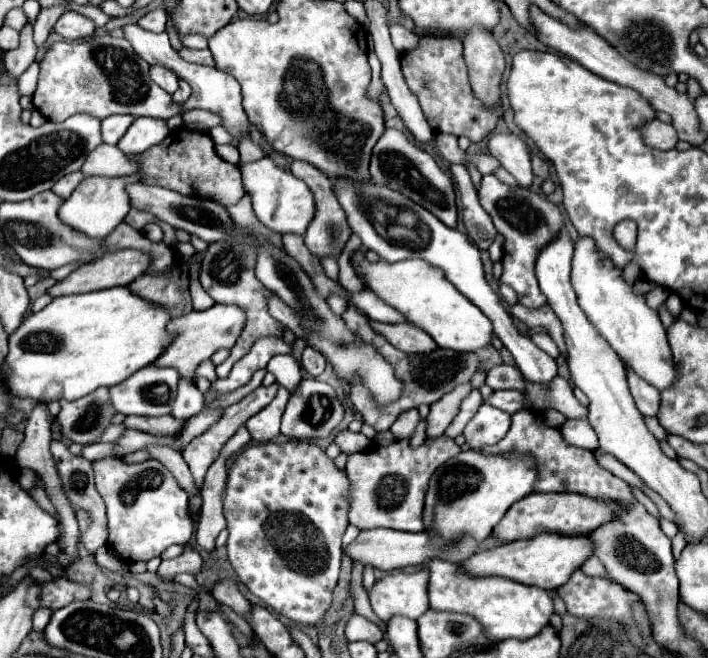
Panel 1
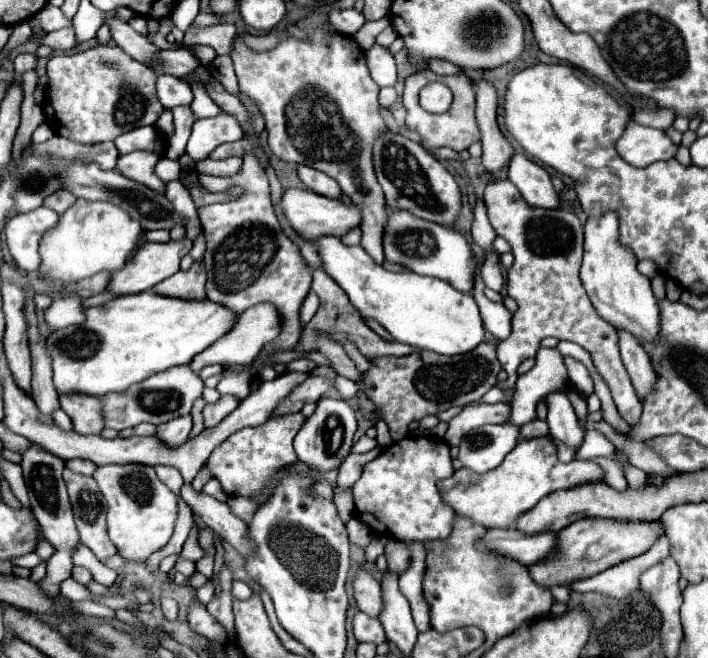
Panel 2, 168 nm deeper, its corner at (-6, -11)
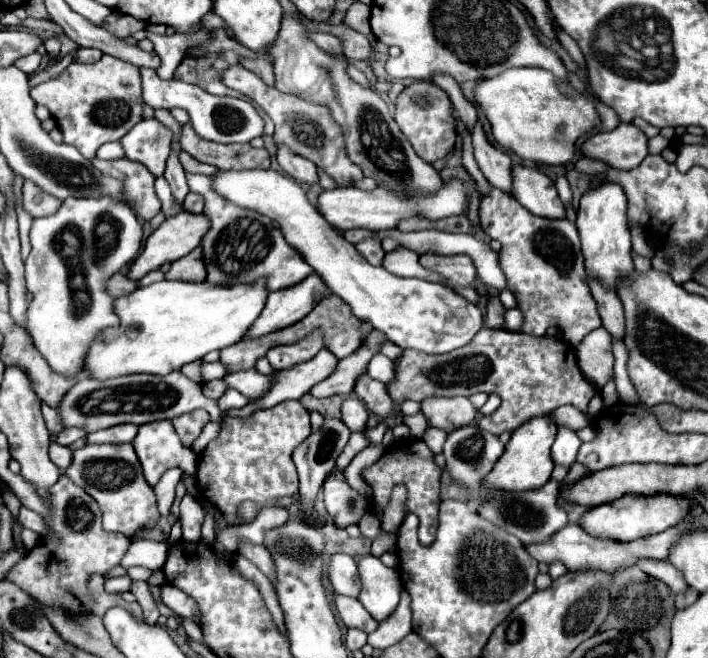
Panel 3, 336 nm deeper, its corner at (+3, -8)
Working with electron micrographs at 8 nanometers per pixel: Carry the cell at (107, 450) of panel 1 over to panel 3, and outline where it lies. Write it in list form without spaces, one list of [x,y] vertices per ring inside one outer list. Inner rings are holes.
[[[52,442],[52,444],[50,444],[50,460],[52,460],[60,470],[66,470],[66,468],[70,466],[72,452],[70,452],[70,448]]]

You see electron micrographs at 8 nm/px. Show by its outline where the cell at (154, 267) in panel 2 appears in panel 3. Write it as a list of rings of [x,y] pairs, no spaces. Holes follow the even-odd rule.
[[[182,210],[180,214],[166,218],[146,240],[144,250],[140,252],[140,256],[134,260],[134,264],[130,266],[130,278],[132,280],[140,280],[142,276],[146,276],[152,270],[158,270],[162,264],[166,262],[176,262],[178,258],[186,256],[188,252],[192,252],[196,246],[200,246],[202,234],[206,234],[206,230],[210,228],[210,218],[206,214],[194,214],[188,210]]]

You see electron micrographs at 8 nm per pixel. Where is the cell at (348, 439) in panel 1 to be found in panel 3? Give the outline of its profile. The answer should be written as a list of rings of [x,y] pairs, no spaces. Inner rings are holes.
[[[342,472],[330,476],[322,488],[326,510],[338,528],[358,524],[358,520],[368,512],[368,500],[344,482]]]

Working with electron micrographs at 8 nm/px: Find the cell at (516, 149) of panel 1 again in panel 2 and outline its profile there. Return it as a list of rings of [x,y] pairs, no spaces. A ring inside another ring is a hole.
[[[515,153],[511,157],[511,163],[507,167],[507,179],[521,191],[523,199],[531,207],[555,209],[559,205],[559,197],[551,185],[549,173],[541,165],[527,159],[523,153]]]

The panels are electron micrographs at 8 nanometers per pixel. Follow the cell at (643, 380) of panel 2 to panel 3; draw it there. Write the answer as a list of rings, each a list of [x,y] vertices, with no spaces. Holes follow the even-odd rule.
[[[590,278],[588,280],[592,296],[598,304],[598,312],[602,318],[602,326],[616,338],[624,338],[624,312],[622,312],[622,302],[616,294],[616,290],[602,286],[598,280]]]

